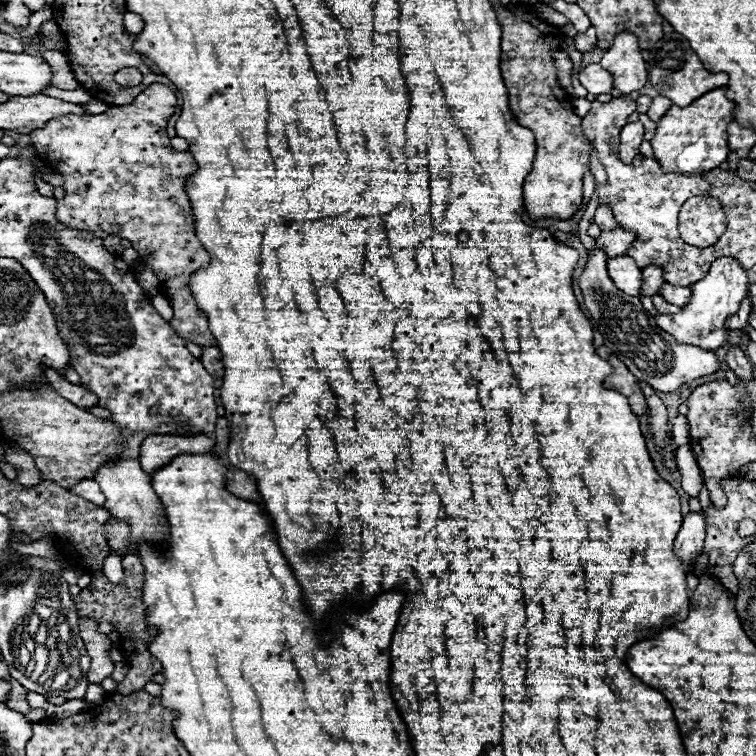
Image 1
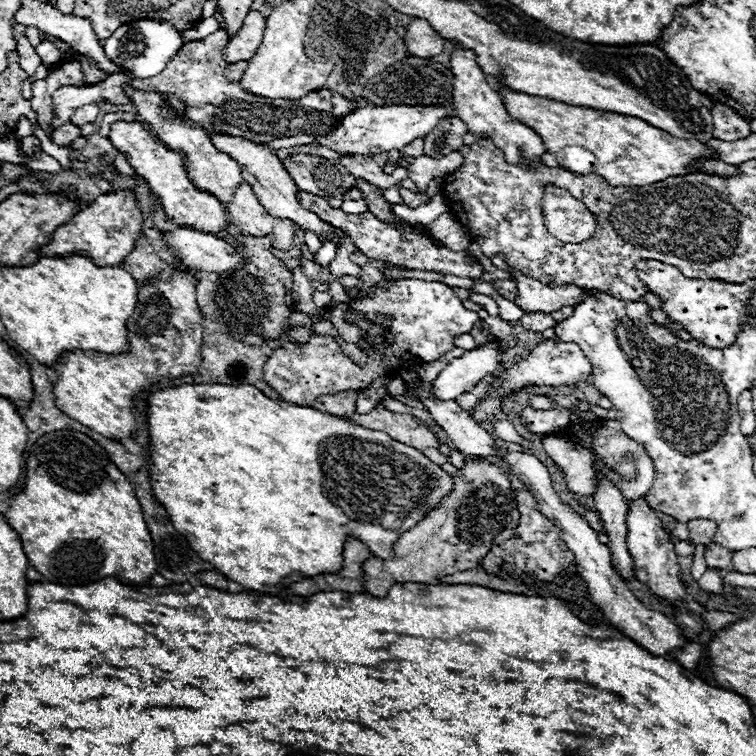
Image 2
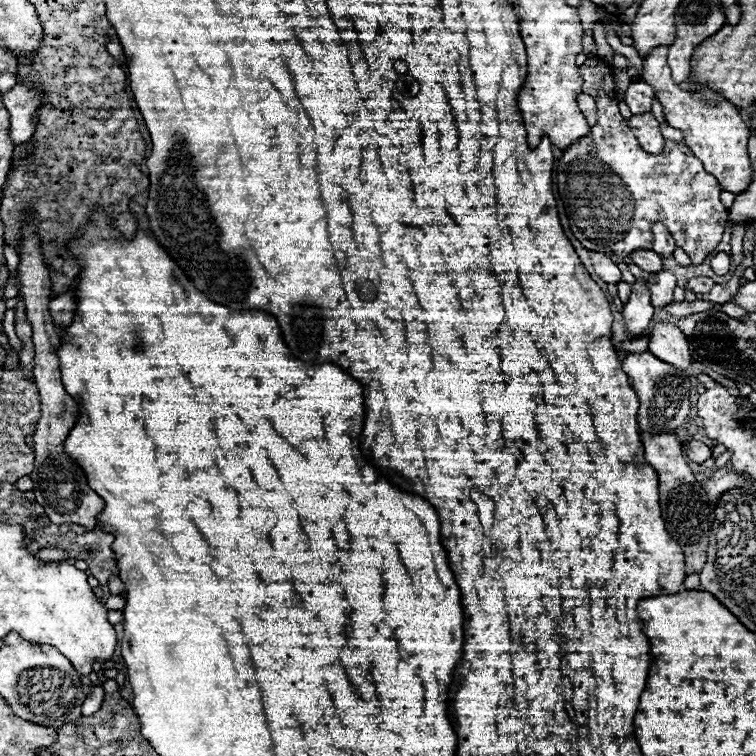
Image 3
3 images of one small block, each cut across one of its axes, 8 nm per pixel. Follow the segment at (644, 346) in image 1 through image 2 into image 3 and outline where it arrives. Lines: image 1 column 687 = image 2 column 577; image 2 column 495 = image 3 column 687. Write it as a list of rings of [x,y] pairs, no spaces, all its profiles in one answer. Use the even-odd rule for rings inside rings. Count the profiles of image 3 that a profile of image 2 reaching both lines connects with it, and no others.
[[[650,352],[644,354],[630,354],[622,362],[622,370],[628,374],[630,384],[638,396],[640,408],[638,408],[638,428],[640,432],[648,434],[662,434],[662,432],[674,432],[678,426],[686,424],[688,420],[688,394],[690,394],[690,380],[686,372],[676,372],[670,364],[664,364],[662,360],[656,360]]]

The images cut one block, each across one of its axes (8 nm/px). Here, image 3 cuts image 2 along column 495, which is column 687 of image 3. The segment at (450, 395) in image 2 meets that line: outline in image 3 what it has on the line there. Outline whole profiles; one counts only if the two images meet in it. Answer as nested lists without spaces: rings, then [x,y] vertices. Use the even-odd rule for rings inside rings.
[[[656,324],[650,332],[650,354],[662,362],[674,366],[676,370],[686,372],[692,364],[688,340],[674,324]]]

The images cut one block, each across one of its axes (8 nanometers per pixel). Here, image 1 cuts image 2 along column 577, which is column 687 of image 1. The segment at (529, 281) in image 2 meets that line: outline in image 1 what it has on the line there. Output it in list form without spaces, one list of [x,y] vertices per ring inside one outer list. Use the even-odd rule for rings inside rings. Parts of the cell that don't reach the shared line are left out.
[[[664,284],[660,288],[660,296],[670,302],[670,304],[676,304],[676,306],[684,306],[688,304],[688,300],[692,298],[692,288],[688,286],[672,286],[672,284]]]

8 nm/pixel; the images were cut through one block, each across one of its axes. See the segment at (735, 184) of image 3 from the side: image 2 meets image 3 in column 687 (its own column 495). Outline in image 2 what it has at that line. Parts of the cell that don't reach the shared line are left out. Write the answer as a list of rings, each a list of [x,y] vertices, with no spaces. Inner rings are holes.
[[[452,42],[452,52],[450,52],[450,72],[452,72],[452,106],[456,108],[456,116],[462,118],[470,132],[486,132],[488,140],[492,140],[498,148],[504,150],[506,160],[512,164],[520,162],[520,148],[524,152],[526,158],[530,158],[534,164],[542,162],[542,154],[544,154],[544,144],[540,140],[540,136],[528,128],[526,124],[512,120],[512,116],[508,114],[508,110],[504,108],[504,102],[500,98],[500,94],[496,90],[490,88],[490,84],[486,82],[484,72],[480,70],[478,62],[476,62],[476,54],[472,50],[464,50],[460,44]]]

